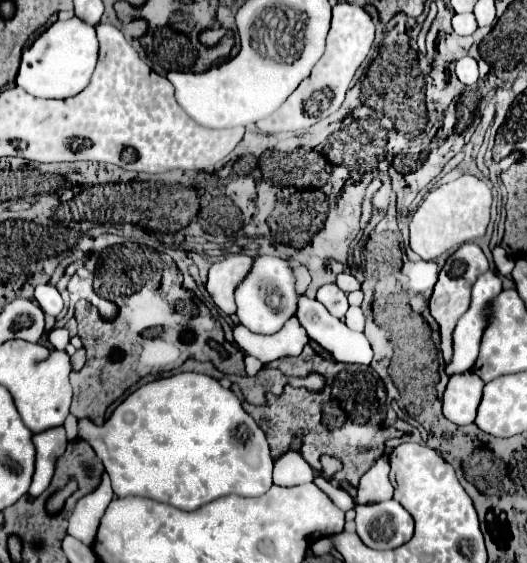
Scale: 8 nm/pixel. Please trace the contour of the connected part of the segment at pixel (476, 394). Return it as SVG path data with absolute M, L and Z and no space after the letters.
M471 371L453 375L443 393L443 415L455 425L473 423L483 395L483 385L485 383Z

